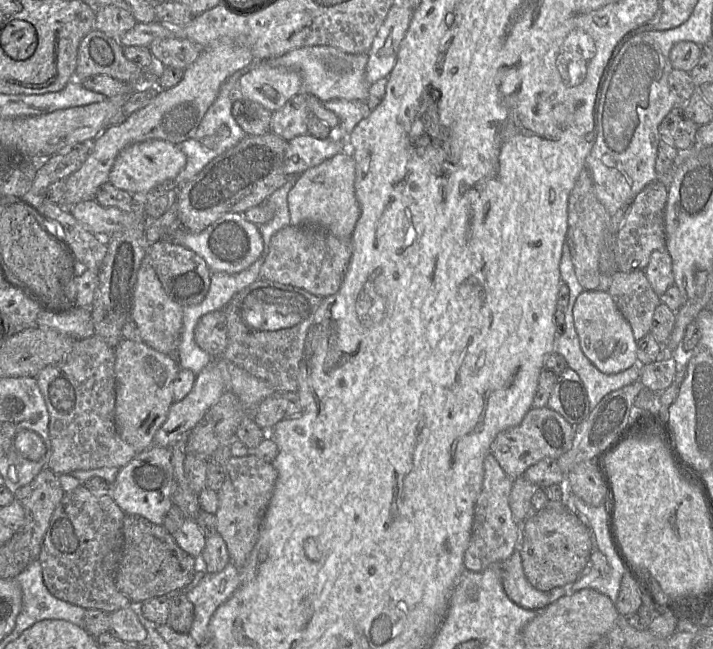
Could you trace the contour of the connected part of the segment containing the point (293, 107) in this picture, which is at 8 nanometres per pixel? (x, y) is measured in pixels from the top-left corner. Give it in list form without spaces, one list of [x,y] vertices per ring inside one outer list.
[[[301,91],[272,113],[272,133],[287,141],[307,134],[307,119],[310,115],[307,95]]]

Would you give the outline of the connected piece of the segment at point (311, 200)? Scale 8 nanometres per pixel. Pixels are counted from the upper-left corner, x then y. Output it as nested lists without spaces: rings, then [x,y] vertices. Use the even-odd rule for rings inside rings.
[[[348,150],[304,171],[288,193],[291,225],[318,226],[339,238],[351,239],[360,217],[360,205],[355,194],[355,177],[355,162]]]

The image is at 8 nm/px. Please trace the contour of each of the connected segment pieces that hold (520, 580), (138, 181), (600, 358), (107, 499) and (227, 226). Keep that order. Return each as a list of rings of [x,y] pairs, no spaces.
[[[514,550],[509,559],[498,563],[504,563],[504,568],[501,569],[500,573],[505,593],[514,603],[525,609],[542,610],[567,594],[567,588],[570,585],[555,587],[549,591],[540,591],[535,589],[525,576],[521,560],[521,550]]]
[[[148,140],[132,144],[117,156],[108,182],[132,195],[145,194],[169,181],[175,180],[186,165],[186,155],[178,145],[164,140]]]
[[[583,291],[574,304],[573,320],[583,354],[602,373],[616,374],[638,363],[632,328],[608,292]]]
[[[81,483],[74,490],[64,493],[53,512],[38,557],[44,584],[53,596],[84,609],[102,610],[108,614],[132,605],[115,585],[115,573],[123,546],[124,517],[125,513],[109,492],[91,492]]]
[[[226,213],[206,229],[192,233],[179,227],[165,239],[182,245],[202,257],[212,272],[238,273],[258,260],[264,250],[260,227],[245,219],[242,213]]]

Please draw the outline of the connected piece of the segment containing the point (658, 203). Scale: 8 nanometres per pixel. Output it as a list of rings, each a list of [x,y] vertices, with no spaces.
[[[659,181],[648,184],[633,200],[628,215],[618,231],[616,262],[620,272],[644,271],[654,251],[666,248],[665,208],[668,186]]]

